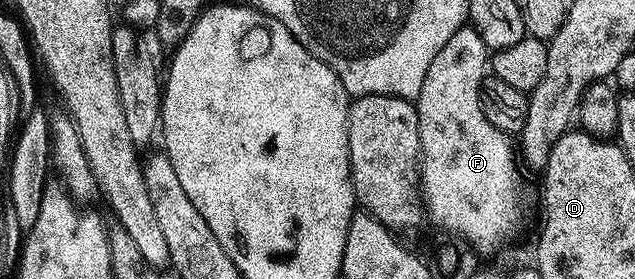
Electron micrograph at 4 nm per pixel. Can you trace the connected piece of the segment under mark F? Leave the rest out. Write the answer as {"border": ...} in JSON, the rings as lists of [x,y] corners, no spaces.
{"border":[[[465,27],[454,31],[454,35],[450,35],[450,40],[446,42],[446,47],[442,47],[442,51],[438,51],[438,55],[434,55],[434,63],[430,63],[430,71],[426,71],[426,79],[422,79],[422,91],[414,98],[420,128],[420,187],[427,220],[433,221],[438,228],[445,229],[448,232],[445,234],[468,242],[480,255],[492,253],[495,249],[510,244],[524,229],[524,181],[520,178],[519,167],[516,166],[516,159],[518,163],[517,146],[509,134],[504,133],[494,123],[490,123],[490,119],[486,119],[480,102],[480,83],[486,76],[486,62],[489,57],[490,50],[486,47],[486,43],[482,43],[482,35],[478,35],[476,29]]]}

